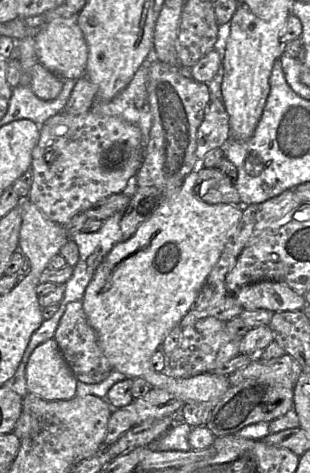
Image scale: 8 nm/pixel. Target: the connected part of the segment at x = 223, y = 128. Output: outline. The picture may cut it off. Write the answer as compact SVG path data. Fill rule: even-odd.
M210 99L197 131L195 155L198 164L207 152L221 147L229 138L229 119L224 104L219 99Z

